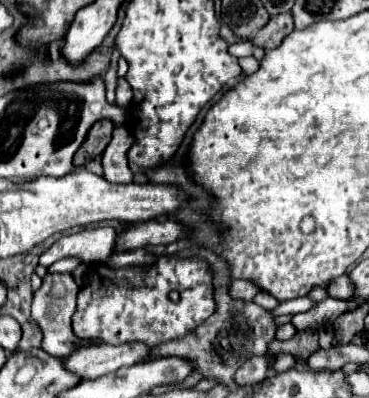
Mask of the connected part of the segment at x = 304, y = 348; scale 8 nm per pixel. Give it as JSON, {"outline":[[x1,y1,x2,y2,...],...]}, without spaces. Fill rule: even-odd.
{"outline":[[302,331,300,335,296,333,292,339,288,341,272,341,272,345,268,345,268,353,292,353,292,355,302,355,302,357,310,357,314,351,318,349,318,335,314,331]]}

